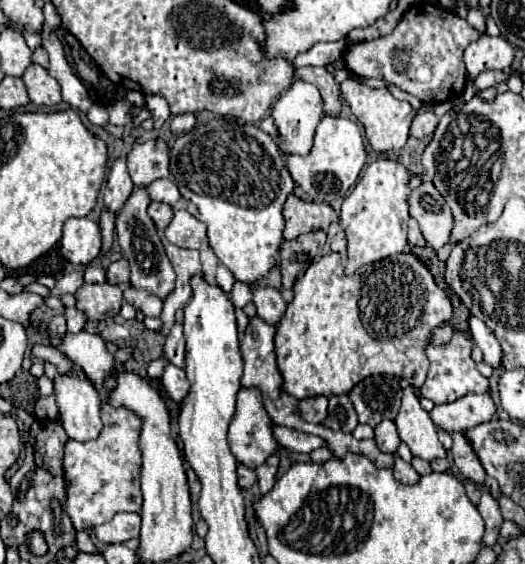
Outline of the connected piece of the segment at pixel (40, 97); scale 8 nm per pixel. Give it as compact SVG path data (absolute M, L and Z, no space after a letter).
M32 63L32 67L26 69L22 79L26 83L26 89L28 89L32 103L52 107L52 105L58 105L62 101L58 81L38 63Z

